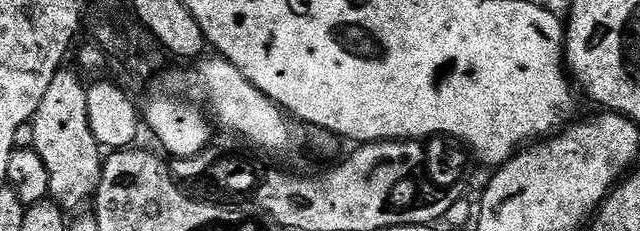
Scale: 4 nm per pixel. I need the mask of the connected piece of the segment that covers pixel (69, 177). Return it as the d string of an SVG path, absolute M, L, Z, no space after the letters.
M61 70L49 82L49 90L45 98L41 98L41 106L37 106L37 114L33 121L33 142L35 152L41 154L41 162L49 170L50 199L54 200L64 213L75 214L82 204L90 205L96 192L99 191L99 179L103 173L104 153L101 151L97 138L93 138L91 129L91 103L87 97L88 85L75 72Z

